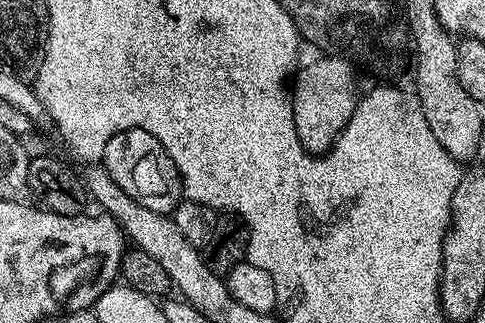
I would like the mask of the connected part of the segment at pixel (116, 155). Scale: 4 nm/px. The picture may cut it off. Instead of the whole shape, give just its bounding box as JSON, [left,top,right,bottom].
[103,128,183,214]

